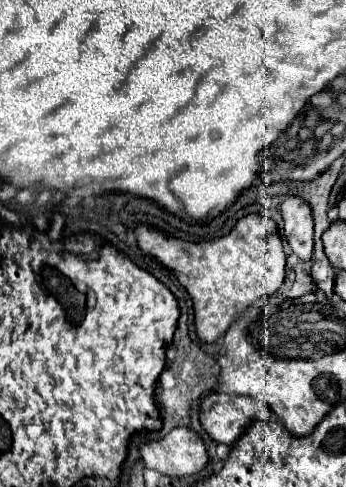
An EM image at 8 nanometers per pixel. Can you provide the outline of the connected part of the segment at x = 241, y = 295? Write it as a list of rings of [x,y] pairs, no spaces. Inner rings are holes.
[[[260,213],[238,219],[232,231],[224,237],[190,243],[178,237],[168,237],[162,231],[146,225],[136,227],[136,239],[146,255],[156,257],[168,269],[172,269],[194,303],[196,333],[202,341],[214,343],[226,333],[230,323],[248,309],[254,301],[274,295],[284,281],[286,253],[280,241],[280,233],[274,221]]]

